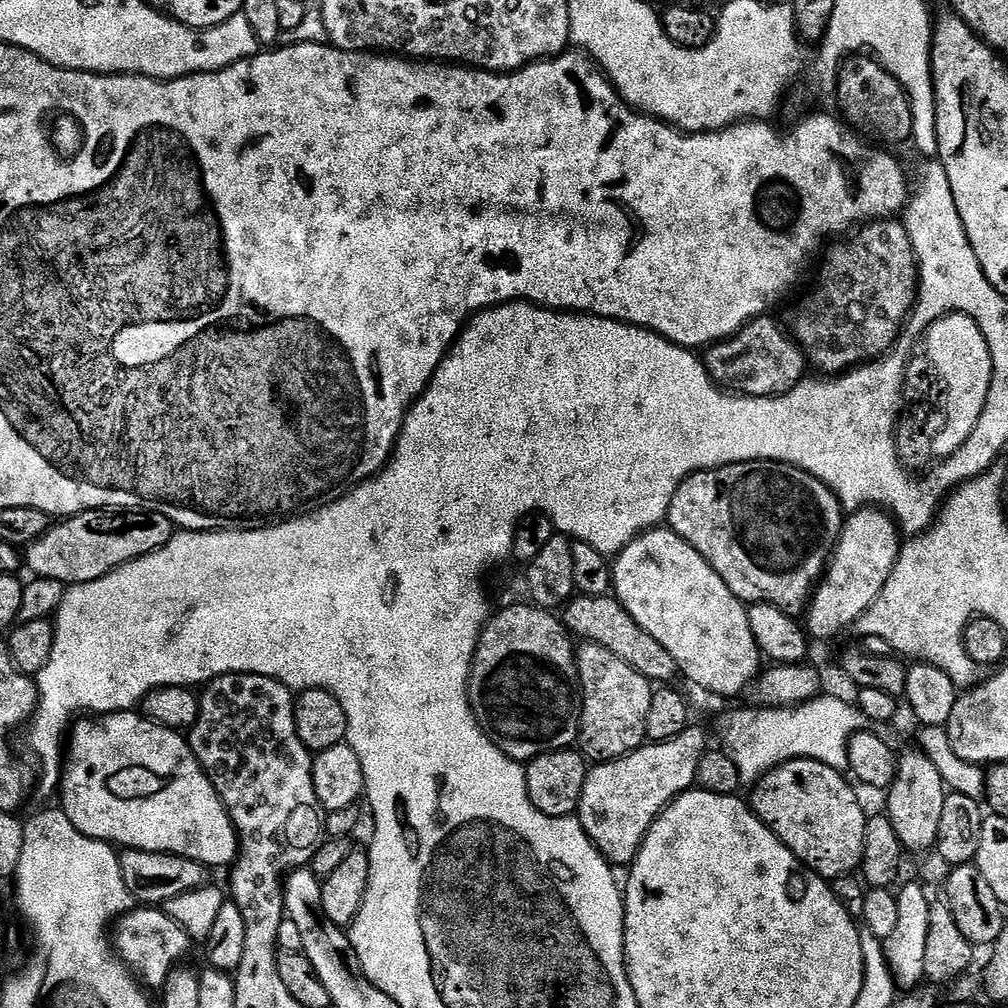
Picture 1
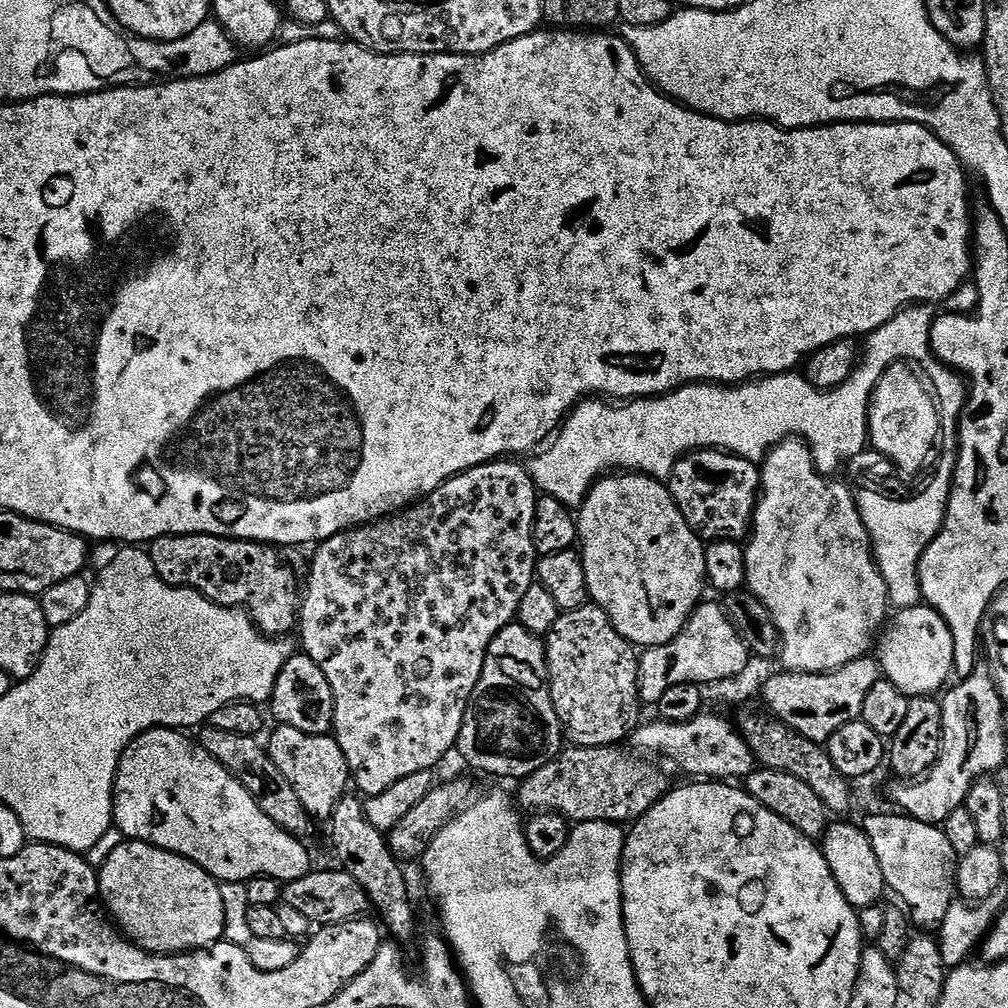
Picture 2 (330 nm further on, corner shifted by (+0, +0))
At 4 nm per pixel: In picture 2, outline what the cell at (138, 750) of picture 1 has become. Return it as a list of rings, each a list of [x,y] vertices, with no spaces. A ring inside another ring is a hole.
[[[151,728],[130,742],[122,754],[112,795],[112,819],[119,835],[182,856],[204,869],[217,882],[247,882],[256,876],[287,882],[305,876],[313,867],[309,845],[270,822],[242,782],[235,780],[218,761],[210,758],[195,739],[187,740],[184,736],[187,735],[175,728]]]

